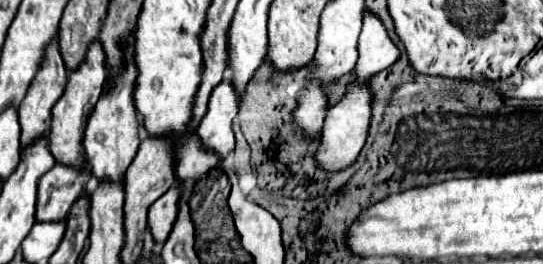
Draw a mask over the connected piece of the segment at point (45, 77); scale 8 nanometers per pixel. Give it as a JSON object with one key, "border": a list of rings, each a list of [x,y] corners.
{"border":[[[57,37],[57,39],[53,39],[53,43],[49,43],[49,47],[45,47],[45,67],[41,67],[41,71],[37,71],[37,79],[29,85],[29,95],[25,95],[25,103],[21,103],[21,107],[19,107],[21,147],[27,147],[39,135],[47,135],[49,121],[51,121],[51,107],[63,95],[65,79],[67,79],[67,67],[61,59],[59,37]]]}

